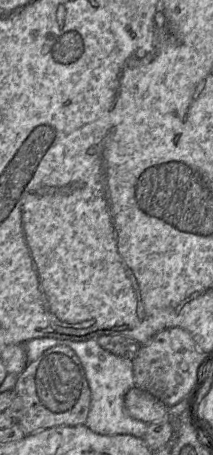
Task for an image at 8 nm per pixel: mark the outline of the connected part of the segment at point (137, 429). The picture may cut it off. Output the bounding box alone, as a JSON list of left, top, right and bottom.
[25,337,149,438]

